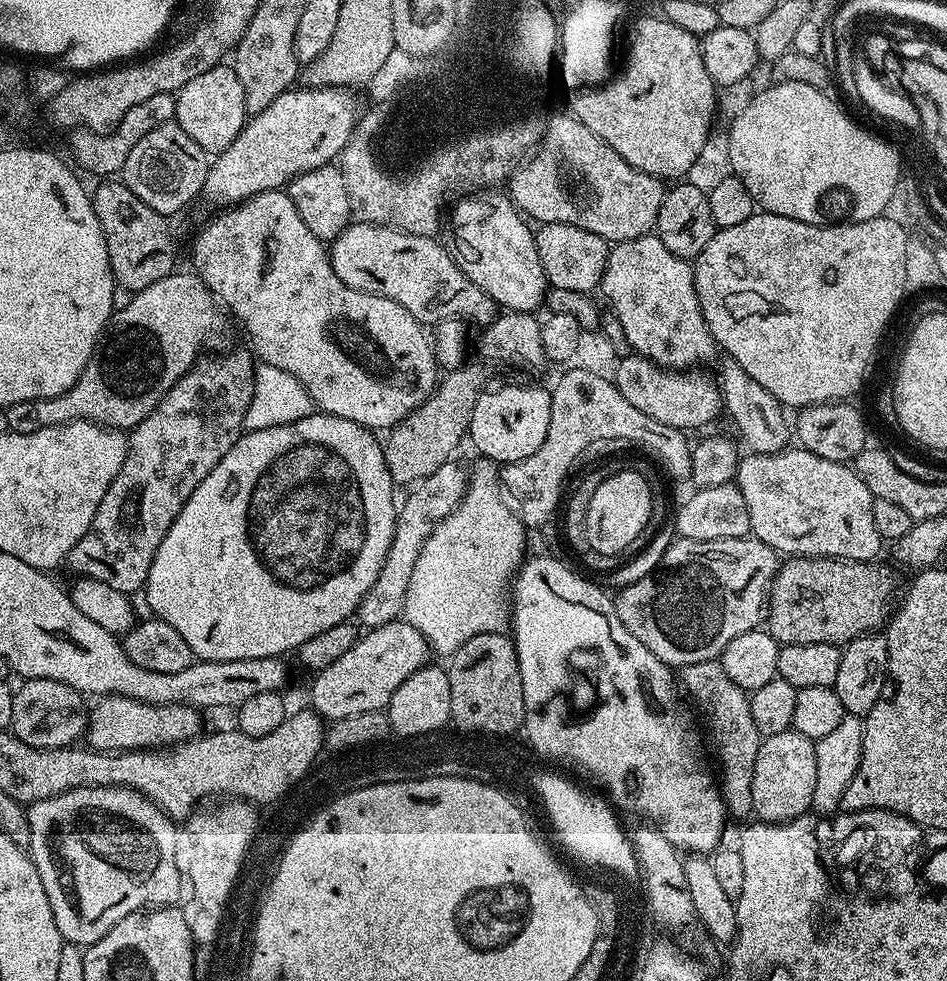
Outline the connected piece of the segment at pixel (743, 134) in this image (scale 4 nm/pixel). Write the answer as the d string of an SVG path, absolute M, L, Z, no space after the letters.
M772 82L769 85L737 114L728 132L731 175L737 176L742 186L750 190L753 201L765 212L807 224L862 222L885 215L889 211L888 203L898 196L894 177L900 167L891 147L880 143L878 136L871 131L868 133L859 128L827 96L827 91L802 86L802 82Z

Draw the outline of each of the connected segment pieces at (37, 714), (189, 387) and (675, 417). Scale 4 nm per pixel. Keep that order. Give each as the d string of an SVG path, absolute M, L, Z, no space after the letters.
M24 680L21 688L15 689L14 718L12 719L11 733L31 748L67 748L73 743L76 735L83 733L89 718L86 708L80 705L81 693L57 680Z
M245 350L245 352L228 352L225 356L207 356L197 360L194 367L160 399L158 406L154 406L151 414L142 418L142 422L137 428L131 429L128 436L126 462L122 462L122 470L118 470L114 482L110 482L110 490L106 490L106 494L102 494L102 502L98 502L98 510L94 514L94 522L90 526L90 530L86 530L84 537L77 542L74 550L70 550L68 555L67 567L72 567L76 571L77 577L89 576L98 582L106 582L106 586L114 586L114 590L122 590L129 594L139 593L147 585L150 566L154 562L154 554L158 554L158 546L162 546L162 538L166 538L170 526L186 506L190 494L194 494L194 490L198 490L202 478L206 478L206 474L210 474L210 470L214 470L214 466L218 466L218 462L222 462L222 458L226 458L226 454L230 454L230 446L234 446L234 442L238 442L238 438L245 431L244 419L246 410L250 406L250 398L254 398L254 382L256 381L257 365L254 363L253 353Z
M635 354L621 355L616 362L614 382L626 398L642 414L650 414L654 422L666 422L681 430L704 428L716 415L721 415L720 385L704 370L673 370Z

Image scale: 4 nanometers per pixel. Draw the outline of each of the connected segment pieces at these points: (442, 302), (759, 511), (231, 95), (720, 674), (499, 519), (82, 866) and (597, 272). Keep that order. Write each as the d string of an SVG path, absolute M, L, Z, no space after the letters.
M352 222L331 241L330 255L334 274L338 274L338 278L342 278L342 282L346 282L346 286L354 290L378 294L382 298L398 302L398 306L406 306L406 310L410 310L410 314L414 314L414 318L425 326L435 326L441 320L477 320L477 325L483 326L496 319L496 303L481 288L474 286L470 278L466 278L463 270L456 265L455 255L447 247L444 249L438 241L439 239L430 236L400 232L397 228L383 228L381 224Z
M799 446L789 447L783 452L776 452L773 456L758 456L748 454L741 459L736 467L735 486L742 494L742 499L746 502L746 510L750 510L750 526L752 527L751 535L760 540L766 546L770 546L777 554L783 554L785 557L793 556L829 556L835 560L854 560L857 562L868 562L873 559L872 556L882 547L882 541L878 530L874 530L874 510L872 509L873 496L862 482L862 478L849 465L830 462L826 458L818 458L818 454L807 452L805 448Z
M217 66L198 74L198 78L190 78L186 86L182 86L175 93L176 118L175 123L180 125L202 150L209 154L219 154L238 138L246 123L246 109L242 82L238 82L236 72L231 66Z
M716 660L688 664L682 669L682 676L683 691L688 691L693 702L704 711L704 716L708 719L708 732L716 743L716 756L720 759L718 787L720 795L724 797L727 815L751 817L754 802L754 762L758 758L762 737L758 726L754 726L754 718L750 715L749 693L730 682L730 678L726 678L726 670L722 670L722 666Z
M480 462L476 472L474 468L474 490L465 492L460 507L430 533L418 554L418 562L414 562L410 586L406 590L403 619L423 634L433 653L451 657L458 646L462 646L462 642L470 642L474 634L504 632L509 627L510 581L526 559L524 532L526 533L525 525L513 505L502 495L497 465Z
M96 786L75 788L27 805L30 849L54 910L54 922L69 944L98 942L122 918L149 906L172 906L179 901L181 878L174 862L177 825L152 800L132 788Z
M542 224L535 229L534 235L544 279L551 287L585 294L599 289L608 261L609 241L598 234L590 234L590 230L582 230L582 226L569 224Z

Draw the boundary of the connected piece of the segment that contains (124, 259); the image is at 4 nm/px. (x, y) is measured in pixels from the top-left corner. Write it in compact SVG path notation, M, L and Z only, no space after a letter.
M108 178L91 193L94 214L102 234L106 238L106 250L112 267L112 278L117 285L131 294L146 290L154 282L166 278L177 271L176 244L172 241L172 232L168 229L169 221L160 216L142 198L138 198L124 183L116 178Z

